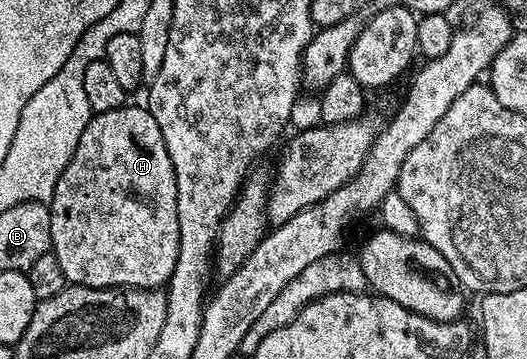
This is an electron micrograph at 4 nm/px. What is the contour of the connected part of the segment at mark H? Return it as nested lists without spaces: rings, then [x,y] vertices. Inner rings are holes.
[[[126,104],[111,112],[94,114],[89,119],[87,128],[83,128],[83,136],[79,136],[79,144],[67,168],[63,168],[63,176],[59,176],[59,184],[55,184],[53,199],[47,205],[51,216],[51,252],[63,268],[66,283],[104,290],[109,290],[112,286],[134,286],[137,290],[155,290],[164,287],[169,281],[171,272],[175,272],[175,260],[179,256],[179,212],[177,211],[175,168],[167,152],[163,132],[159,124],[155,124],[155,116],[151,116],[151,112],[144,105]]]

